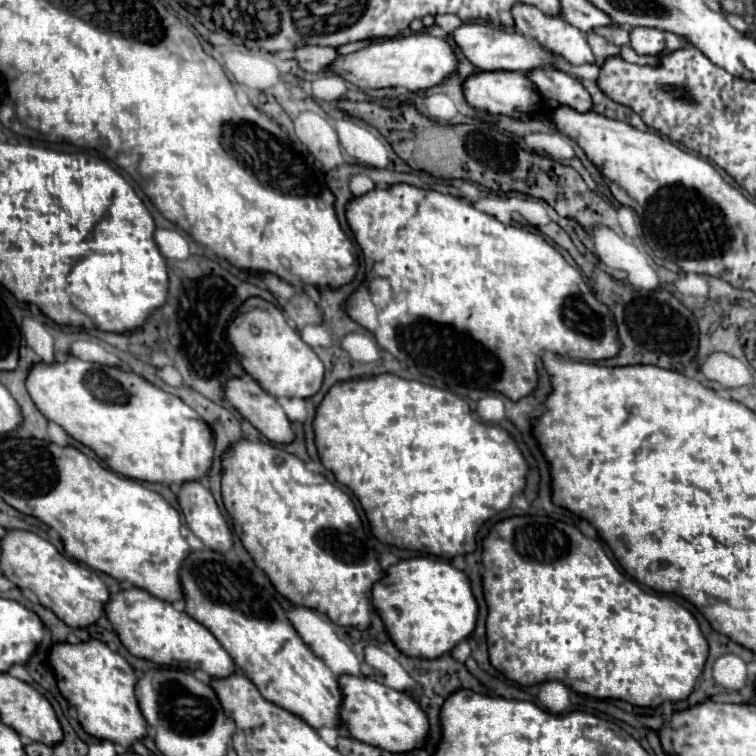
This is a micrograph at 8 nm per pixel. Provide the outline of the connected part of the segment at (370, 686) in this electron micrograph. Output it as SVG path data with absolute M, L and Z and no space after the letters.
M339 676L339 684L343 684L343 726L355 740L395 754L425 748L429 718L411 696L395 692L373 678Z

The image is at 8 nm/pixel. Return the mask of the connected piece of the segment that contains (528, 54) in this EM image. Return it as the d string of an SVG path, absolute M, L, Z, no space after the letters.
M467 22L461 24L453 34L453 42L463 50L463 54L475 64L479 70L493 72L493 70L507 70L507 72L533 72L537 68L547 68L547 66L557 66L559 56L549 52L537 42L529 42L523 34L507 30L507 28L497 28L489 24L479 24L479 22Z

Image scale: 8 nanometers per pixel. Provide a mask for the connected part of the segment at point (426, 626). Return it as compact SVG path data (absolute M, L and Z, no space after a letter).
M431 556L409 558L391 566L387 570L387 576L379 580L379 584L375 584L373 588L373 604L381 620L385 622L387 632L391 640L395 642L395 646L407 656L427 658L427 660L433 660L451 652L461 640L469 638L471 632L475 630L477 614L479 614L479 606L473 596L469 576L457 570L451 562L441 560L441 558L431 558Z

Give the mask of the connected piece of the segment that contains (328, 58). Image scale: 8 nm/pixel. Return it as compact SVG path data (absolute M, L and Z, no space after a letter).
M307 46L307 48L297 48L295 58L299 66L307 72L325 72L337 58L337 48L331 46Z

